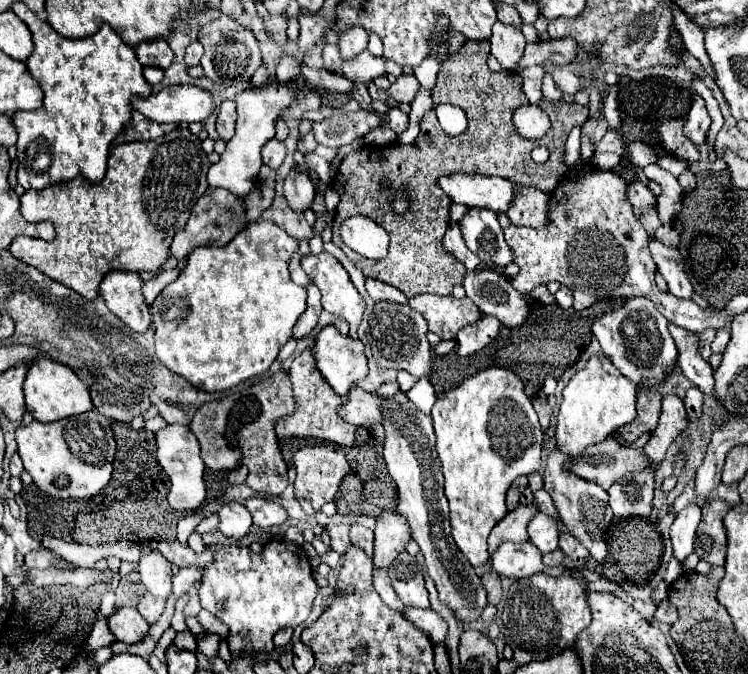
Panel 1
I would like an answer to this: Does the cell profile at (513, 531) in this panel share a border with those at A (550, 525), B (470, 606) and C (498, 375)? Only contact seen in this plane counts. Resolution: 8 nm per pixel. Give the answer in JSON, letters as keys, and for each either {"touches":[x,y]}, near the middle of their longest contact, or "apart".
{"A":{"touches":[527,526]},"B":"apart","C":{"touches":[489,534]}}

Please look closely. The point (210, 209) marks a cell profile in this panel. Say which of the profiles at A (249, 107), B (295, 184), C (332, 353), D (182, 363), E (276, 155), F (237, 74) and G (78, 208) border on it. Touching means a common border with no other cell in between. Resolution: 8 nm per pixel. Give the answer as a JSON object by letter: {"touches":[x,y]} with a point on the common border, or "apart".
{"A":{"touches":[228,190]},"B":"apart","C":"apart","D":{"touches":[216,245]},"E":"apart","F":"apart","G":{"touches":[186,223]}}

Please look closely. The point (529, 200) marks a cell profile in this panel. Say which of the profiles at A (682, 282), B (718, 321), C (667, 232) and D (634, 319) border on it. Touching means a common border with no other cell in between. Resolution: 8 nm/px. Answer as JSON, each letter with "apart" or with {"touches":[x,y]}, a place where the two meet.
{"A":"apart","B":{"touches":[536,227]},"C":"apart","D":"apart"}

